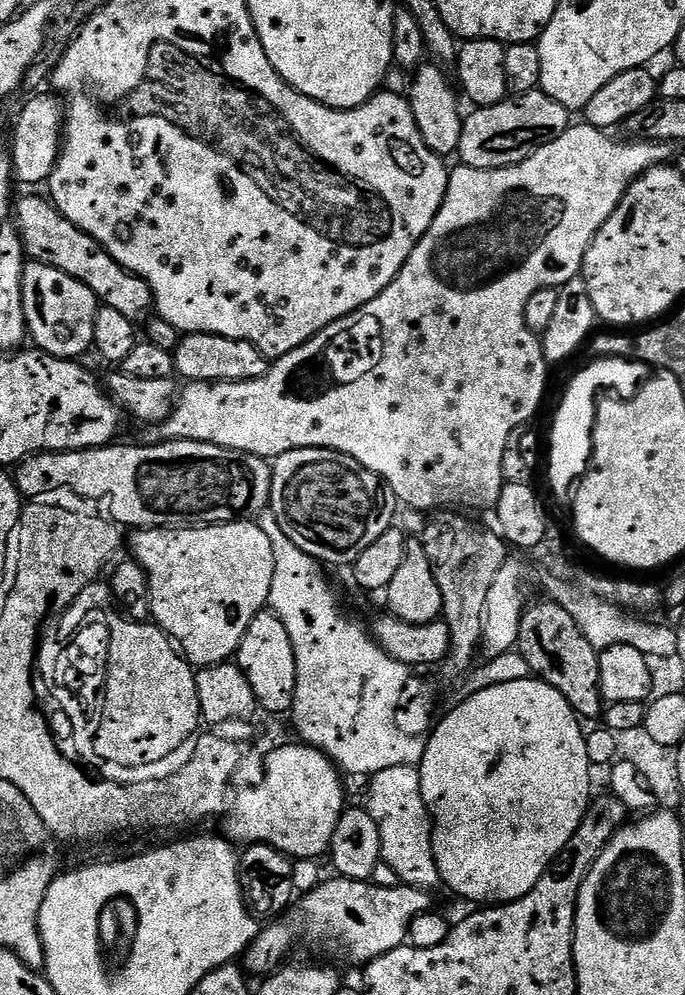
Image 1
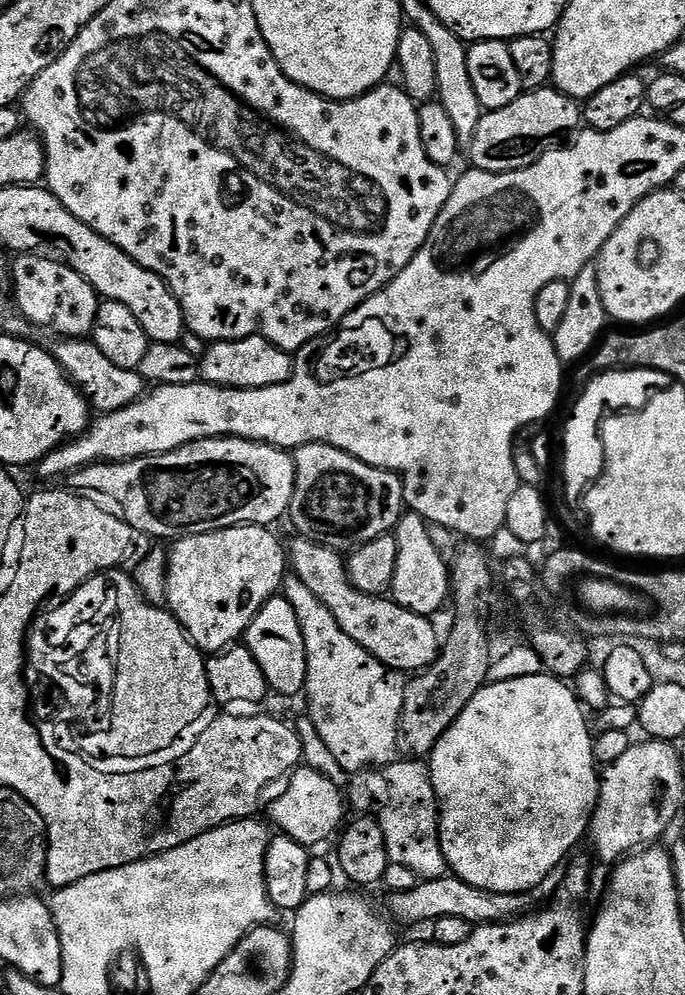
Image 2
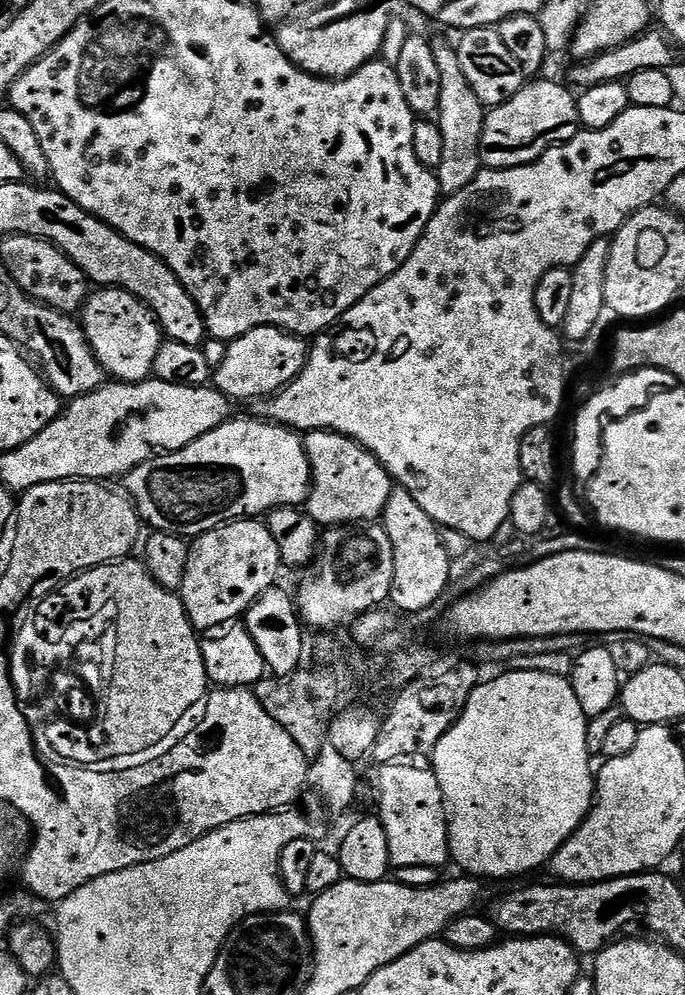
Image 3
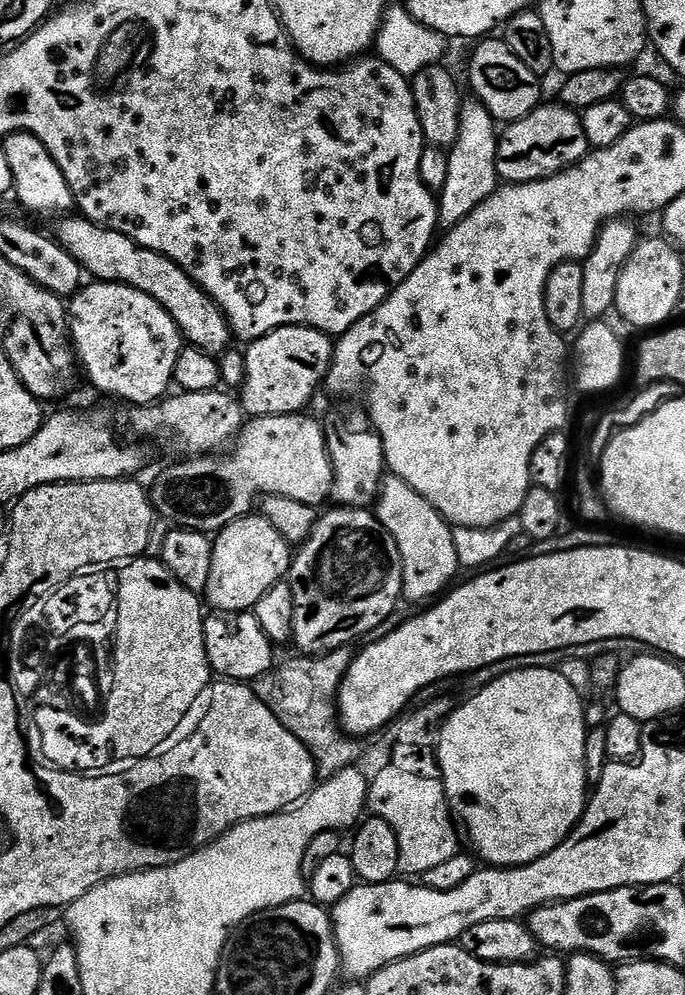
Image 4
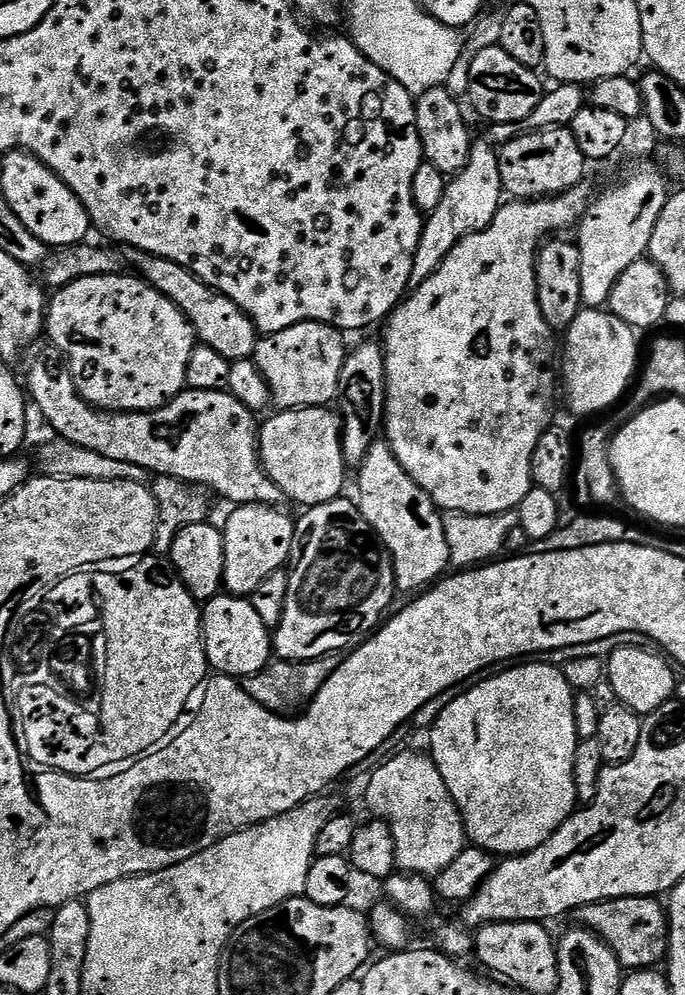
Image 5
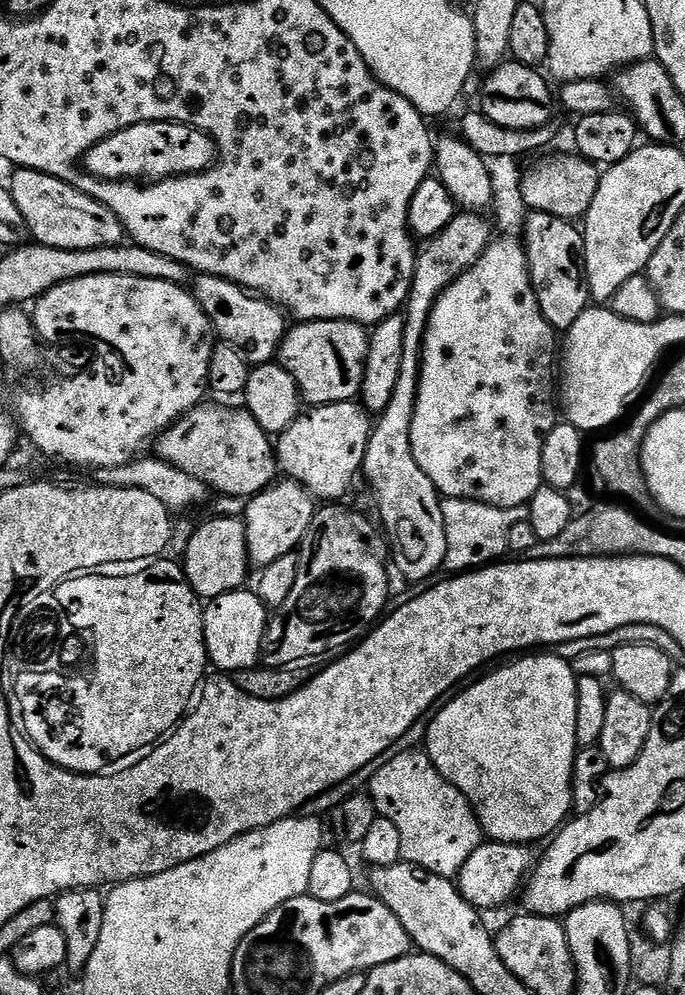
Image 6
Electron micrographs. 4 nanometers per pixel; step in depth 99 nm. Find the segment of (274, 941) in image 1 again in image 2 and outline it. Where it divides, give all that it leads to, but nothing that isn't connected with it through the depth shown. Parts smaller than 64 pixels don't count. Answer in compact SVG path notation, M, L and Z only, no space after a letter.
M451 874L437 880L418 882L414 890L393 892L387 898L389 899L387 911L391 919L396 922L401 920L404 924L427 925L438 918L462 918L473 926L504 924L507 920L515 920L525 915L533 907L531 906L533 897L527 892L498 894L490 890L478 890L478 886L470 886Z

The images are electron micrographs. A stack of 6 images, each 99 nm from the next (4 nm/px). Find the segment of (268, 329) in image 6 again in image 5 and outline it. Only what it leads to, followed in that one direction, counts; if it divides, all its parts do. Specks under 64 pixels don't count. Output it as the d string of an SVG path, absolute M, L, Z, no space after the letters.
M135 250L127 253L126 260L129 265L136 264L136 270L147 284L157 288L166 298L170 298L170 302L174 302L174 306L178 306L178 310L182 310L184 317L191 322L199 343L211 346L222 354L222 358L231 361L252 360L255 357L258 339L256 327L239 306L230 302L230 298L203 284L190 270L178 266L178 262Z

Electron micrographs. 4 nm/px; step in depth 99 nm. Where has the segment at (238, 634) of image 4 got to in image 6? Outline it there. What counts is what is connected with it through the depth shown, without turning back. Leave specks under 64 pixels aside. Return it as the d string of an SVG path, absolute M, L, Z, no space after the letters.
M252 590L227 592L207 601L204 609L204 641L211 667L224 674L257 667L262 660L269 619L269 609L264 607Z

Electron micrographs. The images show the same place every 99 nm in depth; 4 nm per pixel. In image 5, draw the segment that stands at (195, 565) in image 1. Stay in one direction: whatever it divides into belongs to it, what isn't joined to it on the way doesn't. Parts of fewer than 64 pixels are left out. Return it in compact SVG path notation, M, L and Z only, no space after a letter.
M241 504L231 511L228 521L222 524L226 546L224 588L231 595L248 598L266 582L266 578L270 578L270 574L281 571L289 563L293 555L292 543L298 540L296 520L270 504Z

